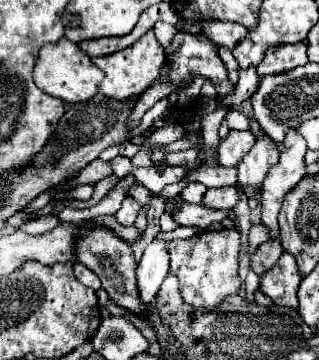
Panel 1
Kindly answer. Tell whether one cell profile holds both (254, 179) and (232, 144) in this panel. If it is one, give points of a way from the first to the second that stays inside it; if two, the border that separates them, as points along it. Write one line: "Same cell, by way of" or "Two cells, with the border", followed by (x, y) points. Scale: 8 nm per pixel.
Two cells, with the border (234, 168), (238, 165), (238, 162), (242, 160), (243, 155), (249, 153), (251, 147), (254, 146), (255, 136)

